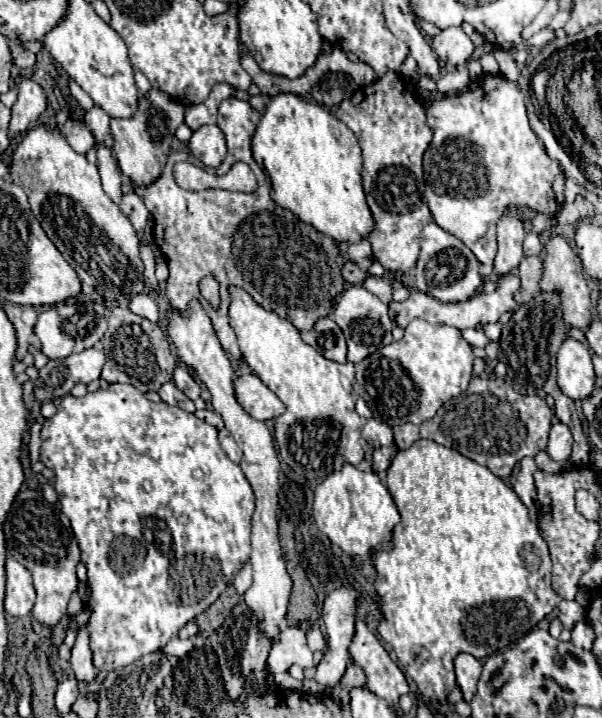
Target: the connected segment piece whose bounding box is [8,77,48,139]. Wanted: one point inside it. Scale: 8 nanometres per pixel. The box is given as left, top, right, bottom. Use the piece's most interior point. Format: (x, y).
(31, 103)

